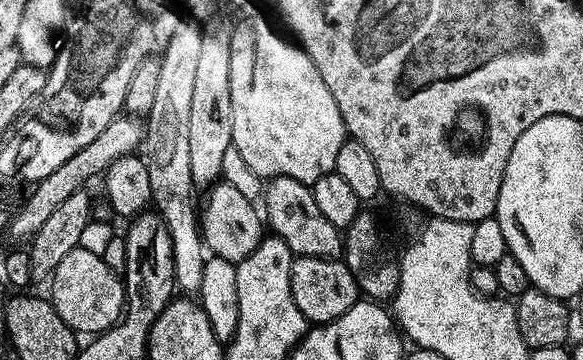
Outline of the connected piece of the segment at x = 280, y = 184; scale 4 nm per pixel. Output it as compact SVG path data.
M285 176L271 177L263 185L262 212L275 235L281 236L290 246L290 250L297 257L301 256L327 256L335 257L342 248L341 233L326 219L320 211L318 205L314 203L314 194L311 187L298 178L286 178Z

